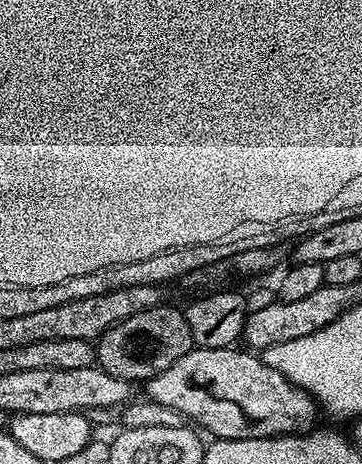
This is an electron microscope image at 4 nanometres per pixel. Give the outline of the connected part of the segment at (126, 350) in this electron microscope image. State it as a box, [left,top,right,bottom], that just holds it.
[96,305,195,384]

